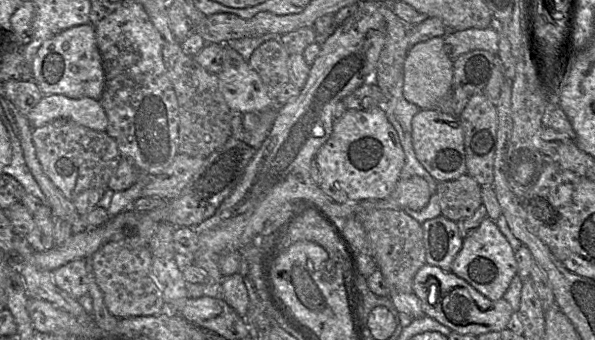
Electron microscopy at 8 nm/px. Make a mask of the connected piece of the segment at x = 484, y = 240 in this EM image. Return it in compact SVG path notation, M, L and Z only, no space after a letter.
M485 217L477 229L463 240L459 253L452 262L451 272L467 281L492 301L503 298L517 275L515 252L495 221Z

